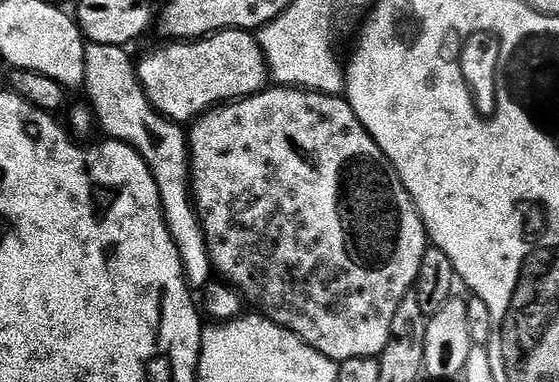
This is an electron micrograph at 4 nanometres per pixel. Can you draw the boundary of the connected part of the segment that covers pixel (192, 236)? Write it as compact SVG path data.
M87 43L84 53L84 92L90 98L88 104L103 136L127 143L148 165L152 177L156 177L156 189L160 189L160 205L168 233L176 241L186 284L191 289L205 288L211 282L212 268L208 241L204 237L202 219L194 207L192 176L190 174L190 144L188 135L179 124L166 119L148 101L142 83L138 80L135 60L130 60L126 47L113 47L99 43Z

